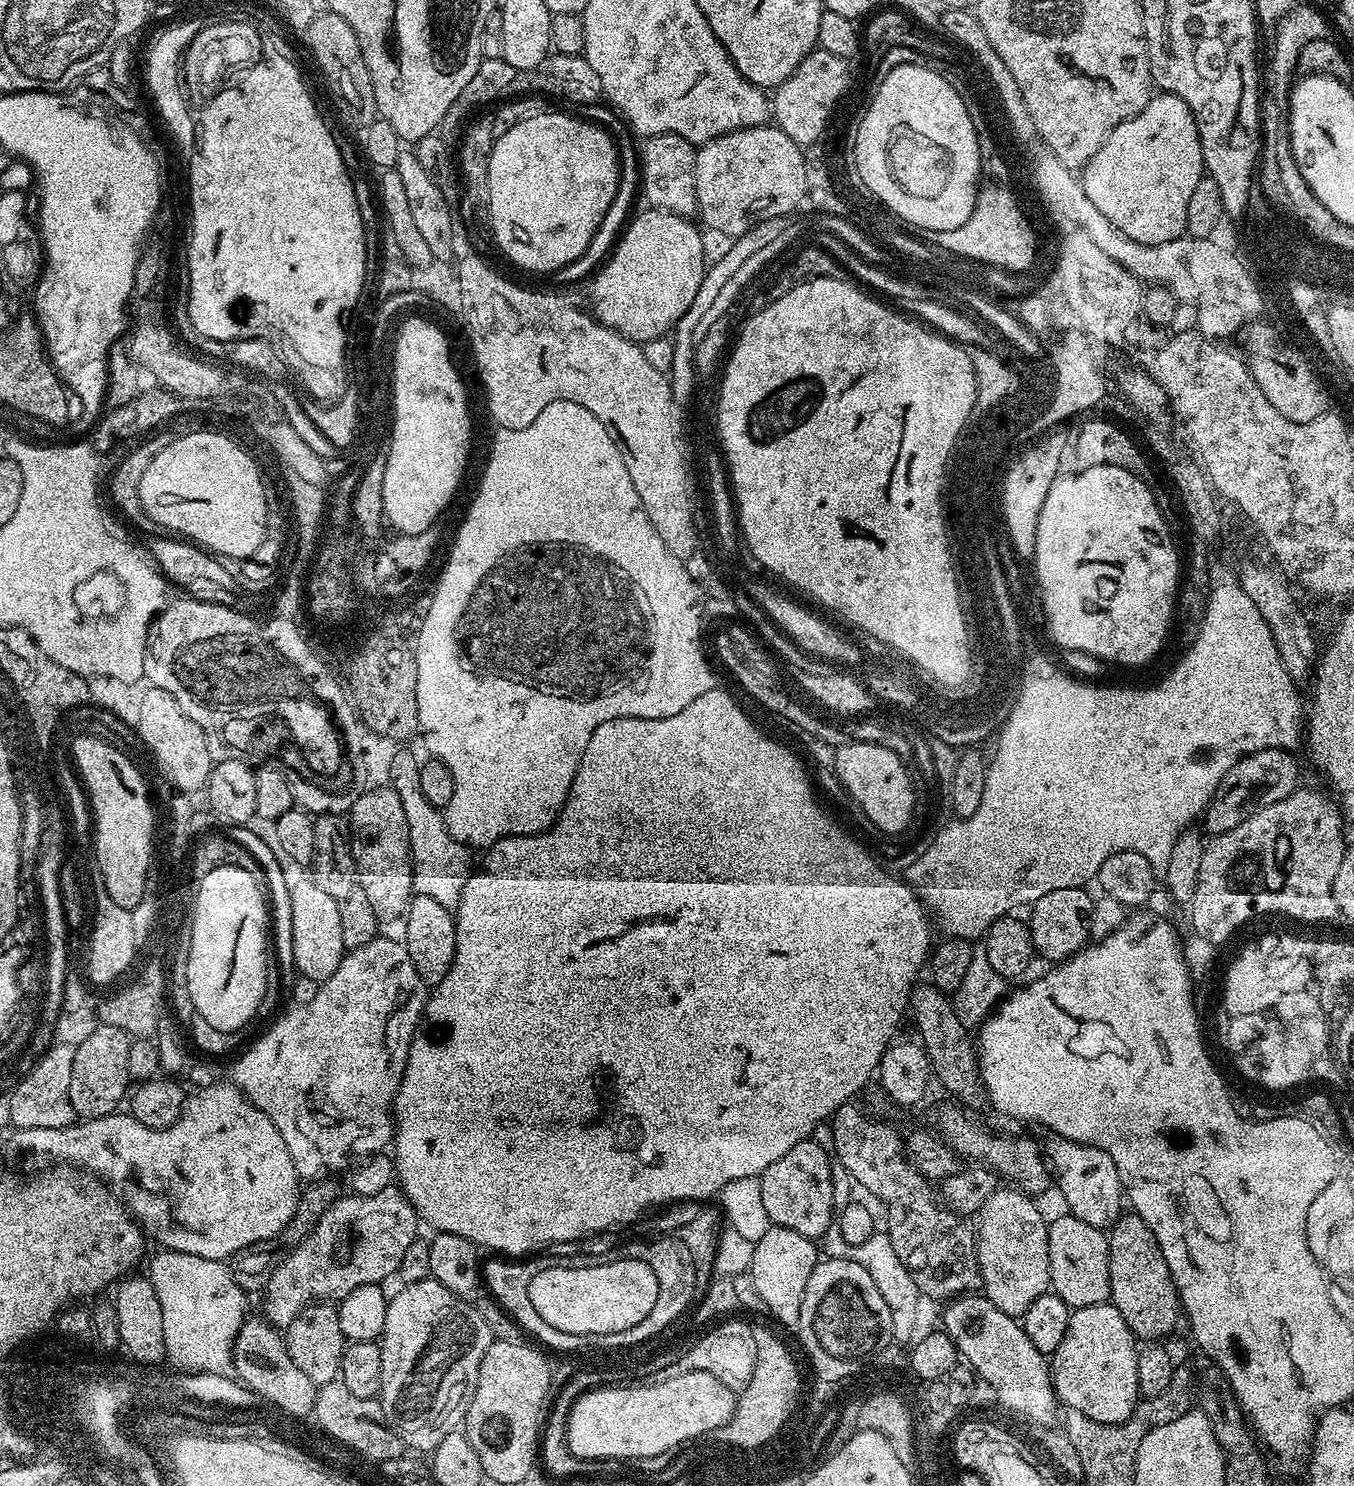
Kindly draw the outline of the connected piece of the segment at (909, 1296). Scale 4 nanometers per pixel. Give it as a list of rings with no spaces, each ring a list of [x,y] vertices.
[[[833,1226],[822,1237],[822,1248],[823,1244],[825,1250],[828,1251],[825,1253],[831,1259],[858,1262],[858,1266],[862,1266],[862,1270],[866,1270],[866,1274],[870,1274],[870,1278],[874,1278],[874,1282],[882,1294],[882,1299],[886,1302],[886,1306],[890,1306],[893,1341],[897,1345],[899,1343],[905,1344],[905,1346],[911,1345],[917,1335],[916,1319],[920,1316],[922,1294],[918,1290],[910,1270],[906,1270],[906,1266],[902,1266],[902,1258],[898,1258],[887,1231],[877,1230],[870,1238],[866,1238],[866,1242],[851,1244],[846,1242],[846,1238],[842,1238],[839,1227]]]

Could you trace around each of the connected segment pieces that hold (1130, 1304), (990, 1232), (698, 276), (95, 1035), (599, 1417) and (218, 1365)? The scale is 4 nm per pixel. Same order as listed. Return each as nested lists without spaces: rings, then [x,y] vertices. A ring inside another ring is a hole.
[[[1128,1210],[1120,1215],[1118,1222],[1107,1233],[1108,1257],[1110,1258],[1110,1303],[1116,1307],[1118,1314],[1126,1318],[1126,1326],[1130,1326],[1132,1335],[1144,1342],[1160,1342],[1182,1324],[1180,1293],[1174,1286],[1174,1278],[1170,1274],[1170,1266],[1166,1266],[1166,1258],[1162,1258],[1162,1250],[1146,1222],[1135,1212]]]
[[[1000,1186],[980,1207],[976,1228],[976,1253],[982,1274],[983,1295],[988,1297],[1002,1314],[1023,1317],[1030,1302],[1049,1291],[1050,1246],[1049,1221],[1044,1220],[1033,1197],[1015,1186]],[[1008,1187],[1008,1188],[1004,1188]],[[980,1220],[980,1224],[979,1224]]]
[[[649,207],[647,211],[638,214],[636,212],[627,221],[606,263],[595,273],[597,276],[592,284],[592,304],[590,303],[591,311],[601,324],[614,329],[627,340],[637,342],[653,340],[675,329],[682,316],[690,310],[695,295],[702,286],[706,271],[704,240],[700,237],[701,229],[699,227],[696,229],[689,217],[679,216],[677,212],[654,207]]]
[[[99,1023],[94,1032],[74,1049],[69,1094],[70,1105],[79,1119],[89,1120],[108,1116],[123,1105],[120,1104],[123,1100],[125,1103],[130,1092],[126,1066],[131,1045],[130,1037],[122,1030],[118,1030],[118,1026]]]
[[[705,1372],[684,1373],[656,1386],[625,1387],[589,1390],[579,1397],[572,1413],[567,1413],[568,1449],[581,1460],[639,1462],[647,1456],[672,1452],[701,1431],[728,1424],[736,1409],[737,1393]]]
[[[156,1250],[156,1253],[147,1261],[148,1272],[147,1275],[152,1281],[154,1290],[158,1294],[158,1303],[162,1306],[162,1334],[164,1335],[164,1355],[167,1363],[172,1363],[173,1369],[179,1370],[181,1373],[200,1373],[202,1375],[233,1375],[234,1369],[232,1367],[232,1347],[236,1341],[236,1335],[241,1326],[244,1325],[246,1313],[244,1311],[248,1308],[249,1297],[238,1286],[238,1282],[234,1282],[232,1277],[232,1269],[223,1260],[211,1260],[210,1258],[198,1258],[198,1254],[182,1254],[181,1252],[170,1252],[167,1250]]]

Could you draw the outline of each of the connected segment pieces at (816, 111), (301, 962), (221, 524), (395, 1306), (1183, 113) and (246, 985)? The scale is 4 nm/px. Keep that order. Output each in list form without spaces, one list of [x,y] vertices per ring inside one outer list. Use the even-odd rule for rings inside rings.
[[[819,47],[802,58],[798,70],[794,70],[794,74],[790,74],[790,78],[782,81],[771,93],[770,112],[774,117],[775,127],[781,128],[798,145],[819,145],[825,129],[824,120],[833,100],[842,91],[849,91],[848,68],[849,61],[837,58]]]
[[[304,878],[291,885],[290,903],[293,911],[293,962],[295,971],[300,976],[304,975],[308,980],[322,982],[338,970],[338,962],[342,962],[345,954],[344,943],[342,942],[342,918],[340,917],[340,901],[330,898],[330,894],[324,893],[322,889],[311,880]]]
[[[211,430],[188,432],[185,436],[177,435],[173,438],[170,446],[166,446],[166,450],[162,450],[162,454],[158,454],[150,466],[146,466],[146,474],[142,474],[140,497],[153,525],[160,527],[161,524],[162,527],[169,528],[164,529],[169,533],[187,538],[213,554],[250,554],[258,550],[267,533],[267,502],[260,468],[252,461],[248,451],[244,444]]]
[[[434,1279],[405,1284],[397,1296],[388,1301],[386,1326],[380,1337],[382,1354],[382,1386],[378,1403],[384,1411],[384,1420],[398,1434],[405,1449],[431,1454],[446,1434],[463,1425],[482,1366],[482,1358],[493,1342],[494,1333],[484,1316],[469,1301],[458,1298]]]
[[[1167,94],[1153,95],[1152,101],[1134,118],[1122,122],[1104,139],[1104,144],[1082,169],[1082,183],[1090,202],[1094,202],[1123,234],[1134,242],[1156,244],[1178,239],[1186,232],[1186,206],[1194,186],[1205,175],[1200,135],[1192,111],[1182,98]]]
[[[218,865],[209,867],[205,871],[201,885],[198,886],[196,902],[192,910],[192,937],[190,938],[189,968],[186,970],[186,982],[190,998],[193,1000],[193,1010],[195,1015],[206,1018],[214,1030],[223,1032],[240,1032],[256,1016],[256,1011],[260,1008],[260,1003],[264,1000],[264,995],[268,992],[268,960],[270,964],[270,908],[266,903],[265,893],[260,892],[255,885],[256,878],[251,877],[244,869],[239,869],[234,865]]]

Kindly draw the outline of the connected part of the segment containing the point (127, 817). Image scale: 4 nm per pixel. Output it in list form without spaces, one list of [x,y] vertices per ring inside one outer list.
[[[81,734],[72,744],[72,752],[70,748],[70,756],[87,795],[90,820],[92,818],[96,823],[94,864],[106,882],[106,894],[114,898],[116,905],[133,910],[142,902],[143,890],[146,887],[149,850],[146,845],[146,830],[152,828],[152,820],[146,819],[144,788],[139,788],[136,772],[128,769],[129,757],[124,752],[116,756],[112,748],[96,744],[93,736]]]

